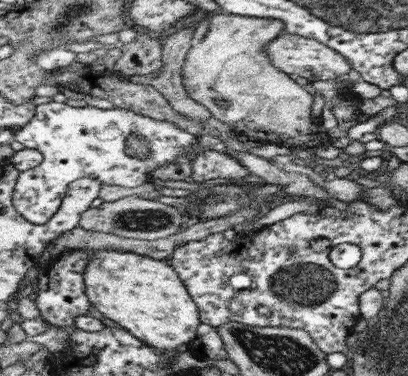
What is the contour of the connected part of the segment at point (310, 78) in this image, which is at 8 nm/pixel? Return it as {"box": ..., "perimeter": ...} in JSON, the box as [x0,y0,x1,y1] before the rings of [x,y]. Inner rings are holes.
{"box":[267,31,352,84],"perimeter":[[[286,31],[276,37],[267,50],[269,50],[267,52],[269,59],[276,69],[280,69],[288,75],[303,77],[311,84],[315,81],[332,80],[332,78],[346,78],[346,74],[352,70],[347,59],[332,50],[331,47],[309,38],[288,34]]]}

